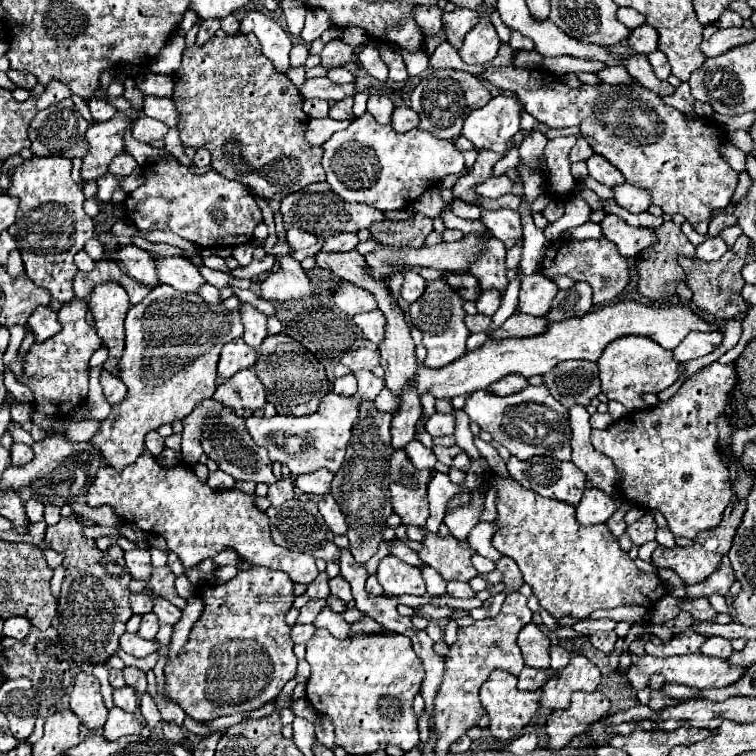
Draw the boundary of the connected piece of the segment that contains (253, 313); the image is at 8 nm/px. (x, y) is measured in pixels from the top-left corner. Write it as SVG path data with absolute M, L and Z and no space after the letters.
M239 302L239 314L243 320L243 328L245 328L243 340L251 348L257 348L267 336L267 316L259 312L253 304L247 304L247 302Z

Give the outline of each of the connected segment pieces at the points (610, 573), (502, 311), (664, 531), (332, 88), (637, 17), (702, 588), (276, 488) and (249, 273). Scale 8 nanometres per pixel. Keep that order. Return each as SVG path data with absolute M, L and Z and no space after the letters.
M491 474L485 488L497 490L497 516L493 520L497 532L491 544L517 562L525 584L533 588L541 608L553 618L571 614L583 620L593 610L623 604L653 608L655 602L667 594L657 574L641 572L627 552L619 548L617 538L605 524L581 526L575 520L573 506L537 496L511 476Z
M513 280L513 282L509 282L507 290L503 292L503 302L501 302L499 310L493 314L493 322L487 328L487 334L491 334L493 328L499 328L517 310L517 294L519 294L519 280Z
M658 528L656 532L655 540L662 546L672 548L675 545L675 538L671 531L666 528Z
M313 78L307 80L301 88L303 98L323 98L323 100L343 100L345 96L355 96L355 84L333 84L329 78Z
M619 8L617 10L617 18L621 20L621 24L625 24L629 30L645 24L645 16L633 8Z
M725 556L725 558L721 560L721 566L719 566L709 578L705 578L701 584L687 586L685 590L687 590L687 596L689 596L689 598L709 598L711 594L721 594L721 596L725 596L725 594L729 592L731 584L733 584L733 580L735 580L735 572L733 572L733 568L731 568L729 558Z
M281 480L269 486L267 492L267 500L271 502L271 506L281 506L285 500L293 498L293 484L289 480Z
M266 254L265 257L258 261L252 260L252 262L246 267L239 267L231 270L231 275L239 279L254 279L259 274L271 270L274 263L276 262L276 257Z

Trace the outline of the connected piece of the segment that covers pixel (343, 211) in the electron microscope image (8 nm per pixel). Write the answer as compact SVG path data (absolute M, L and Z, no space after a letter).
M317 182L307 186L301 192L293 192L281 200L281 214L285 228L301 228L313 232L319 238L329 238L339 232L357 232L361 228L369 228L371 222L383 220L383 214L377 208L365 204L353 204L341 200L327 182Z

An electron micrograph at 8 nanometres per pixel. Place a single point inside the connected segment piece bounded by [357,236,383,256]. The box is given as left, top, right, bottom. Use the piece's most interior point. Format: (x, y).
(372, 244)

